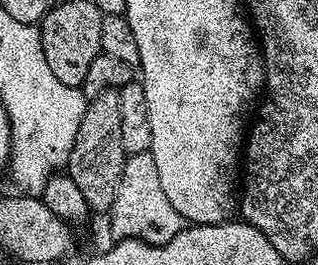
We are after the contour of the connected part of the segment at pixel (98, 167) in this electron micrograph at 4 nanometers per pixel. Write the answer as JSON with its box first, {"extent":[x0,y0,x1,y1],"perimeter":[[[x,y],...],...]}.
{"extent":[65,87,127,212],"perimeter":[[[109,87],[97,97],[89,100],[85,109],[85,117],[81,117],[81,129],[77,129],[77,137],[70,140],[69,161],[65,168],[65,173],[76,183],[77,189],[81,189],[87,206],[92,212],[110,212],[113,197],[117,197],[117,185],[121,181],[121,173],[127,163],[127,157],[121,145],[121,97],[115,87]]]}

